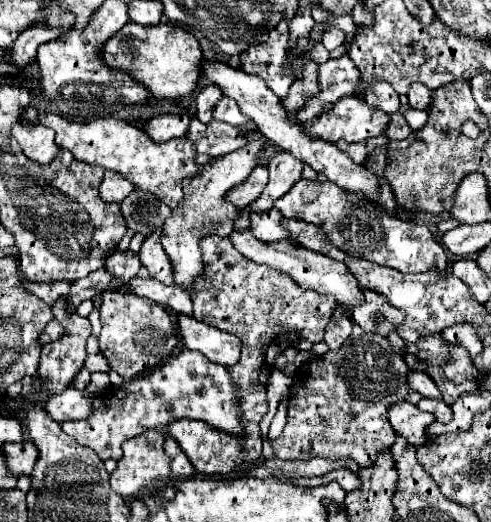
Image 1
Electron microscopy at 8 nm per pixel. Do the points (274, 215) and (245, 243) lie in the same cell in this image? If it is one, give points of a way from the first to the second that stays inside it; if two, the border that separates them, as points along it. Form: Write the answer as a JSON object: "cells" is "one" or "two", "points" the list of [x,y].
{"cells":"two","points":[[250,231],[255,238],[264,243],[288,242],[292,243],[294,247],[301,246]]}

